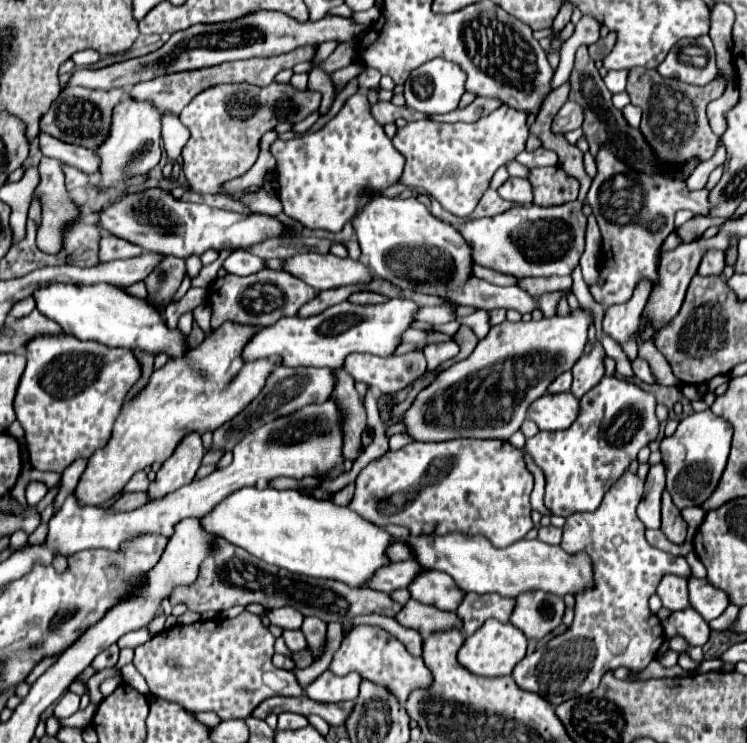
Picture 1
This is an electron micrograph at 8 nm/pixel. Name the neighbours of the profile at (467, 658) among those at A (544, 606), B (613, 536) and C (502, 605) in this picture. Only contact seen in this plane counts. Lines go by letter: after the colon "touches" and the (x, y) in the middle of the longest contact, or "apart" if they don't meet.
A: touches (519, 629)
B: touches (516, 664)
C: touches (485, 622)

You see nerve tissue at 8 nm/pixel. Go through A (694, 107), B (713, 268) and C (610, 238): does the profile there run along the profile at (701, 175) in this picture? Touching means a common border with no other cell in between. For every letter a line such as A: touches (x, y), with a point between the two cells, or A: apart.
A: touches (714, 153)
B: apart
C: touches (692, 190)

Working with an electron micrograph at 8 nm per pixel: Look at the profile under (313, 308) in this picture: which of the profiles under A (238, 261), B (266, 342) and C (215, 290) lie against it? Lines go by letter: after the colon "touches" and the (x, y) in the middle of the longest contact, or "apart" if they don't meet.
A: apart
B: touches (322, 311)
C: touches (306, 302)

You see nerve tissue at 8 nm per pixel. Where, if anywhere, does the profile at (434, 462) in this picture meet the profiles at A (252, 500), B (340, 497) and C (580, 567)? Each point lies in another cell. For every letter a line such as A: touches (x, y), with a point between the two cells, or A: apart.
A: touches (364, 518)
B: touches (353, 493)
C: touches (454, 531)

